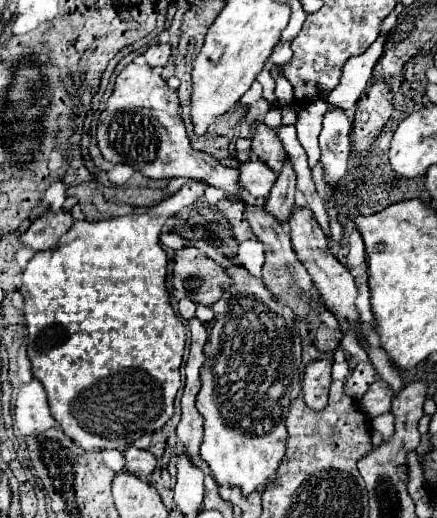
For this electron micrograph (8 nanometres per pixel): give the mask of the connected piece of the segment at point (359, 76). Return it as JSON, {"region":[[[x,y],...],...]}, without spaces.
{"region":[[[389,33],[379,35],[377,41],[365,53],[345,61],[345,65],[341,67],[341,81],[327,97],[329,105],[333,105],[335,109],[345,109],[347,113],[353,111],[357,99],[361,97],[361,93],[365,91],[365,87],[371,79],[371,71],[373,71],[375,63],[383,55],[383,45],[385,45],[387,37],[389,37]]]}

